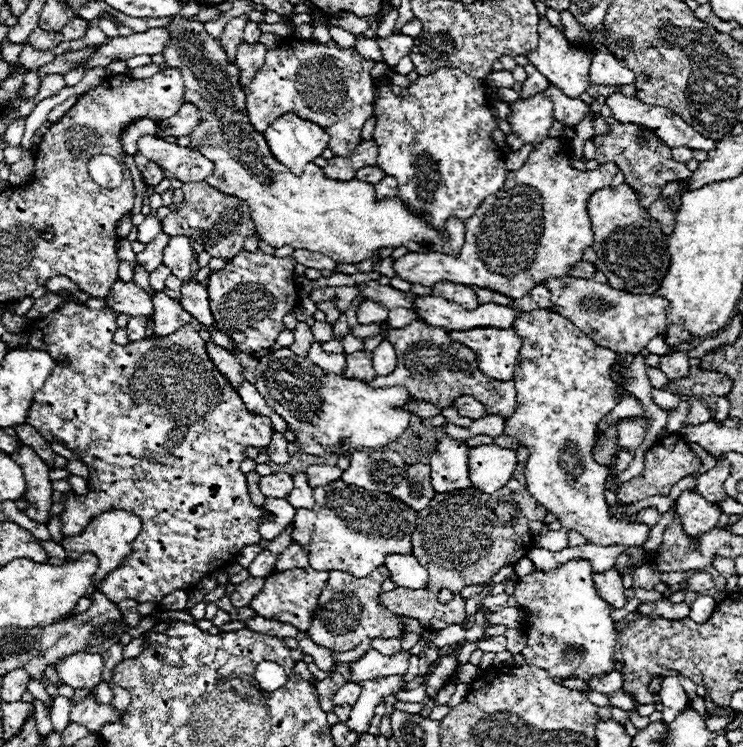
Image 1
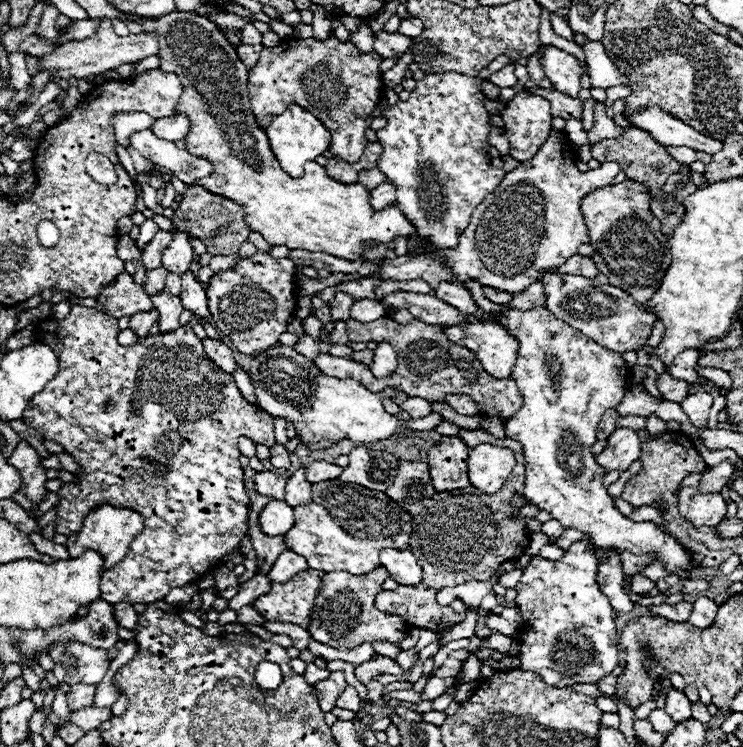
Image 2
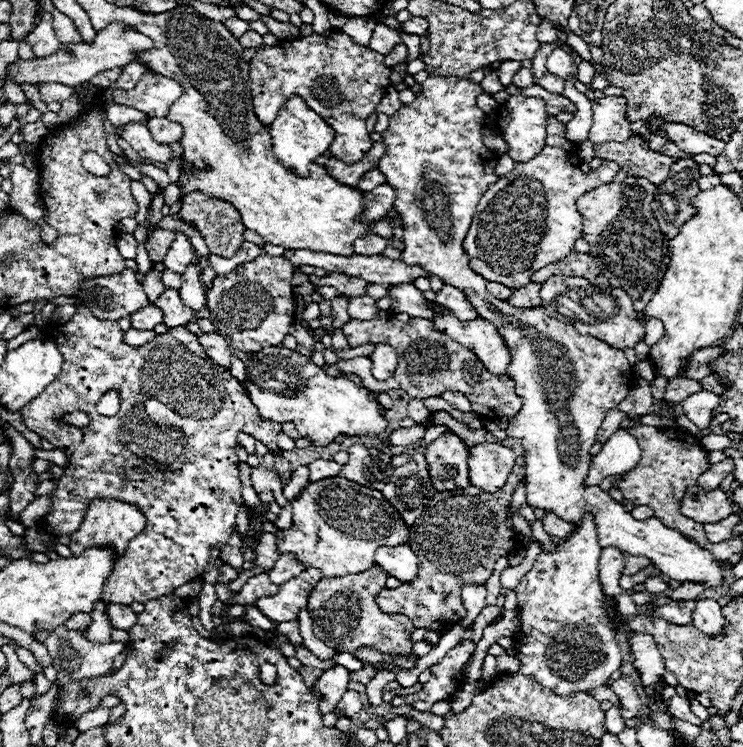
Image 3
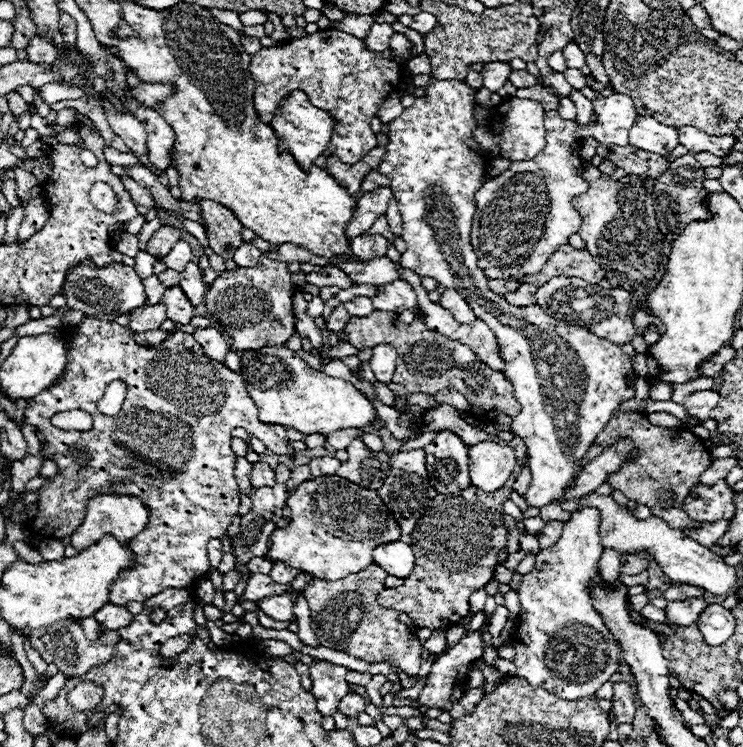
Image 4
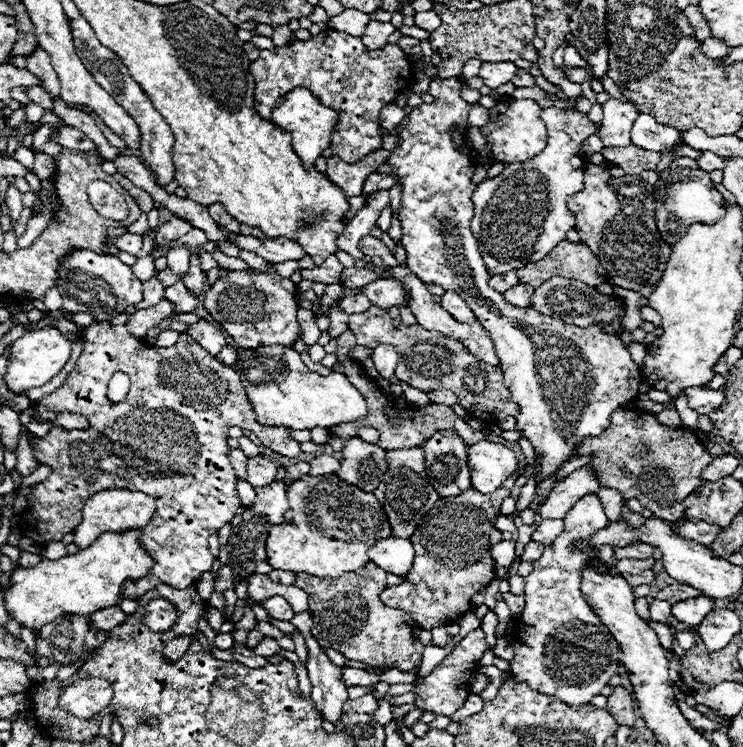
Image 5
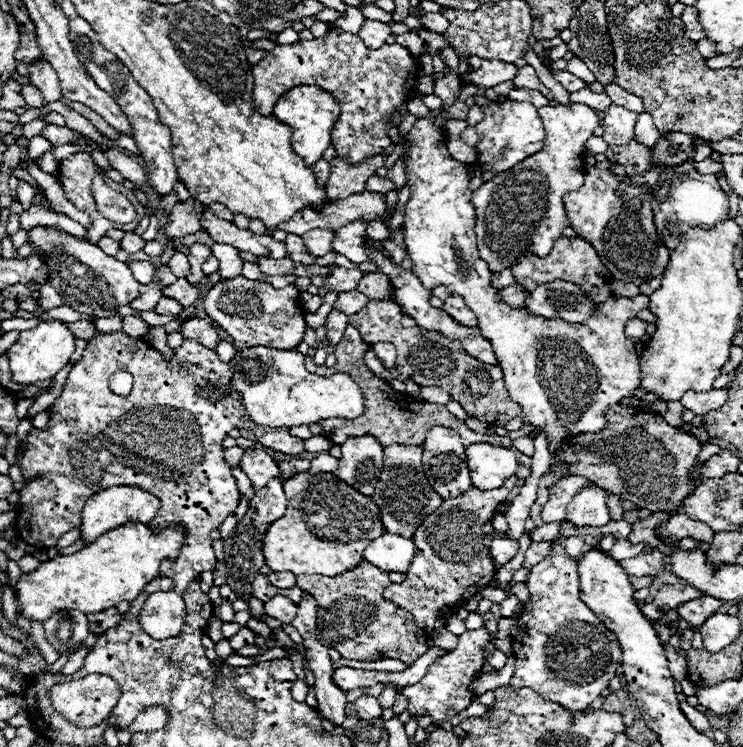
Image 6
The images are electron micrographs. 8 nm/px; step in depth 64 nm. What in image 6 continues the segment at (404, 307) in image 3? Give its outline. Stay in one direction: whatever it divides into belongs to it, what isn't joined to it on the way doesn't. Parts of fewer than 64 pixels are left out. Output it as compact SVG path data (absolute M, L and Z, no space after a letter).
M362 272L358 292L366 294L370 300L386 300L390 296L388 278L382 272Z

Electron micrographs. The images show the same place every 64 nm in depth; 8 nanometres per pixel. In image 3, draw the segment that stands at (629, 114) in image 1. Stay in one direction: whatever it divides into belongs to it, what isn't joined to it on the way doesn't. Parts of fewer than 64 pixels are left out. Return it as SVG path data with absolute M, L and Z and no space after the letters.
M654 116L654 118L648 118L648 120L652 120L654 124L662 126L662 128L668 132L670 140L672 140L680 150L684 150L684 152L688 152L688 154L706 152L706 154L718 156L718 154L722 154L724 148L726 148L726 142L724 142L724 140L712 138L712 136L708 136L708 134L702 134L702 132L698 132L698 130L686 126L686 124L670 124L670 122L664 122L664 120L656 118L656 116Z

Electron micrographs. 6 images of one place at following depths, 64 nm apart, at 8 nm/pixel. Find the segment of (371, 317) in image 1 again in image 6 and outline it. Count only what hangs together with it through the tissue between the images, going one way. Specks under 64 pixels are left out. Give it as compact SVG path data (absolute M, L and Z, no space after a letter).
M350 290L350 292L340 292L338 294L338 300L334 304L334 308L346 316L358 312L360 308L364 308L368 302L368 296L358 292L358 290Z

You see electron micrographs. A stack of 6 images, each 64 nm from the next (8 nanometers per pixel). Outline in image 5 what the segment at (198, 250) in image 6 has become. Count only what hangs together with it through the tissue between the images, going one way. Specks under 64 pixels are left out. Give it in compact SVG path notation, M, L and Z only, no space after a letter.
M192 254L190 256L190 268L188 268L186 276L182 276L182 280L196 296L202 296L202 292L204 292L204 278L206 278L206 274L200 270L200 254Z

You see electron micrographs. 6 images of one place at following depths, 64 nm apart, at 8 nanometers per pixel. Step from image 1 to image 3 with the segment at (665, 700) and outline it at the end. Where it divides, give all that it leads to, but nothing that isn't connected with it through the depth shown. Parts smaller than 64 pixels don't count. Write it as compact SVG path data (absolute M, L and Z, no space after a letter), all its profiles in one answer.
M672 696L672 698L666 702L666 706L668 706L668 710L670 710L678 720L686 720L686 722L690 722L690 724L700 726L700 718L692 714L690 702L688 702L686 698L682 698L682 696Z

